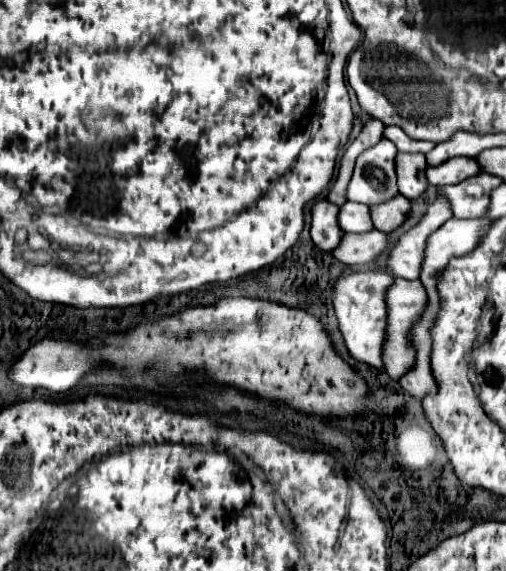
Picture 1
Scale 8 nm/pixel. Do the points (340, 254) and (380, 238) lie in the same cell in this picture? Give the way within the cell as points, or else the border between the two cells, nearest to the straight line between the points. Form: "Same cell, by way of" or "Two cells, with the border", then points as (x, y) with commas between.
Same cell, by way of (348, 248)

